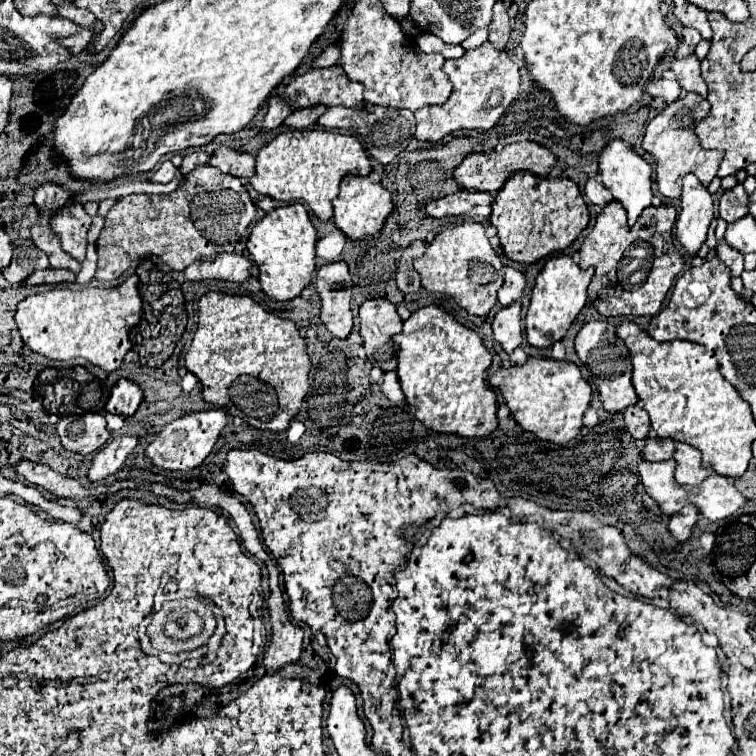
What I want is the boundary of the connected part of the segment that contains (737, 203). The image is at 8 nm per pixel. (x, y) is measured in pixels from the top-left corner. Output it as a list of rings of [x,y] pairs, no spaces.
[[[741,184],[731,190],[725,190],[719,200],[719,216],[727,222],[735,222],[747,214],[747,198],[749,194]]]

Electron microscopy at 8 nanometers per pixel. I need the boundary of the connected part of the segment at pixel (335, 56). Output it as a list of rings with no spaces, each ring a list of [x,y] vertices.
[[[329,44],[323,54],[313,62],[313,66],[317,68],[325,68],[325,66],[333,66],[339,62],[339,56],[341,56],[341,46],[339,44]]]

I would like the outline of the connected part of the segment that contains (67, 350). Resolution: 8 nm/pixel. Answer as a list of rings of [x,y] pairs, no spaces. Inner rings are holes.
[[[133,274],[113,288],[55,288],[27,296],[19,302],[15,312],[15,322],[23,342],[33,352],[47,358],[71,360],[81,356],[107,372],[117,370],[131,348],[129,330],[141,320],[141,296],[137,292],[137,282],[137,274]]]

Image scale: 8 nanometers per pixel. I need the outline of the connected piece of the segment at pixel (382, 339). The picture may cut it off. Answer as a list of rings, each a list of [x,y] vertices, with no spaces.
[[[369,298],[359,308],[361,336],[367,350],[367,358],[377,364],[395,356],[395,344],[391,336],[401,330],[403,320],[397,314],[397,306],[387,298]]]

